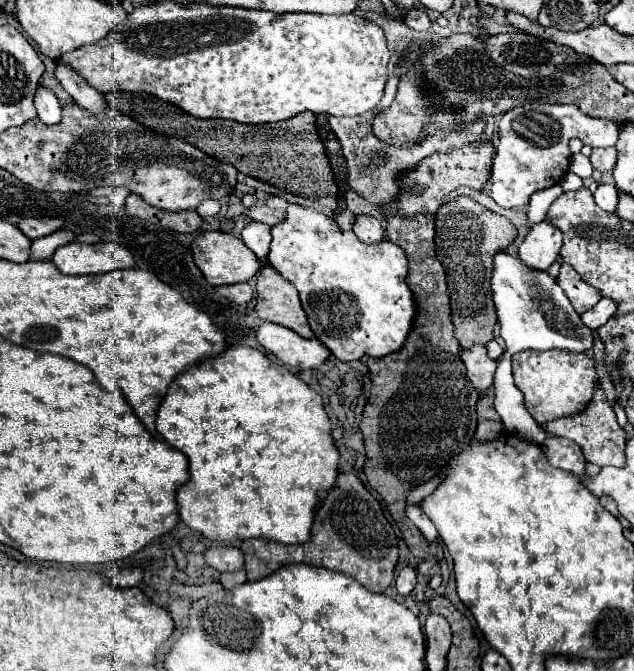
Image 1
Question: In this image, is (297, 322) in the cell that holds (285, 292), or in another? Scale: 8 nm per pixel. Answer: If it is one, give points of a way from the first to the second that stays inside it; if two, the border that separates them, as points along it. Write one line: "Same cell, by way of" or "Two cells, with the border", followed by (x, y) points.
Same cell, by way of (292, 306)

